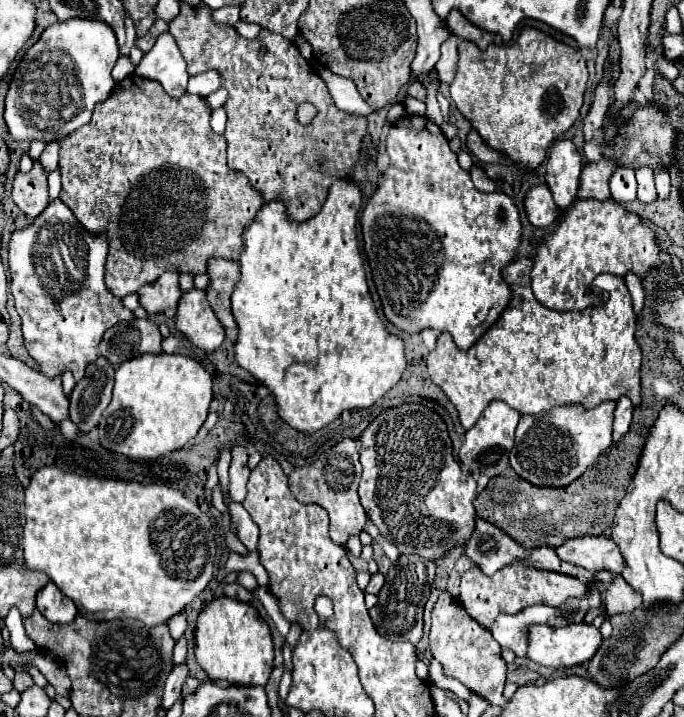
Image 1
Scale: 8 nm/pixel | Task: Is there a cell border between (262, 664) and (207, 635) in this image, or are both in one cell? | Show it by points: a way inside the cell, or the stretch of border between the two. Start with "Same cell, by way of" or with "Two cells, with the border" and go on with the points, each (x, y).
Same cell, by way of (231, 660)

